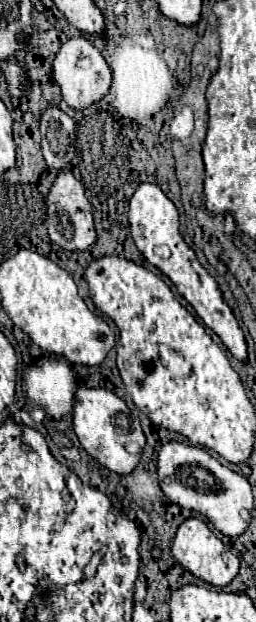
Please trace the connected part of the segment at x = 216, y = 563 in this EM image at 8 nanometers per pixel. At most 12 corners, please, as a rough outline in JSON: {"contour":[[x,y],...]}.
{"contour":[[185,519],[175,561],[205,583],[229,585],[239,559],[205,521]]}

